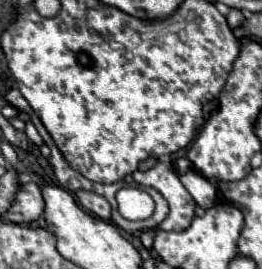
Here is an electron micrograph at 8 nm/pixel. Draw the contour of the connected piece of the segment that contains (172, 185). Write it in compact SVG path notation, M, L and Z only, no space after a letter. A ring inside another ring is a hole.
M159 160L147 172L141 172L141 170L133 172L133 180L143 186L151 186L151 188L159 190L163 194L163 198L167 200L169 214L159 224L161 230L185 230L191 224L197 204L189 196L189 192L185 190L185 186L177 178L177 174L169 170L167 160Z

